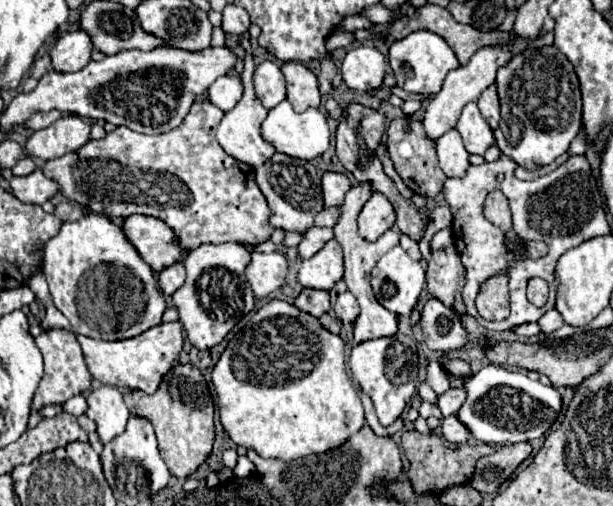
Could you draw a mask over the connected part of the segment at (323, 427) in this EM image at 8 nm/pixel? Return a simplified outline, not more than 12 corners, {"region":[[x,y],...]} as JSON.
{"region":[[270,300],[212,370],[220,422],[262,458],[366,424],[342,338]]}

